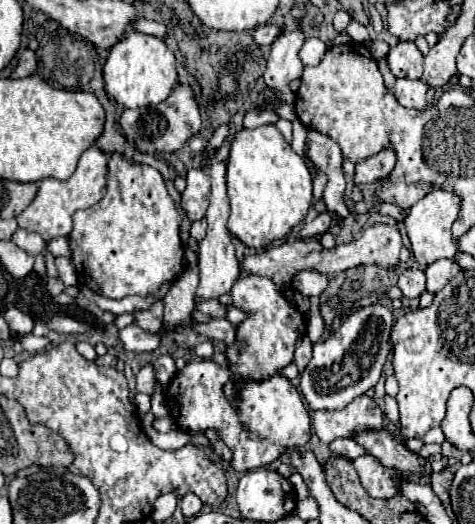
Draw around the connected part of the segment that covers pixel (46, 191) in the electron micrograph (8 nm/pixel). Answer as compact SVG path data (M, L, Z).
M90 147L82 153L78 167L74 175L68 181L58 179L44 179L40 181L36 199L16 217L18 225L22 229L38 233L42 239L54 239L54 237L66 237L72 231L72 215L78 209L88 209L94 203L98 203L106 193L106 173L108 173L108 159L110 155Z

